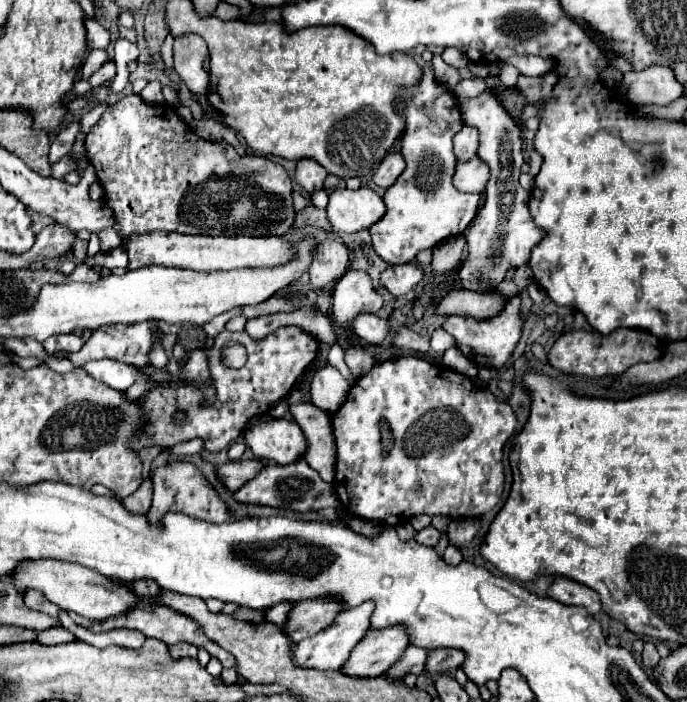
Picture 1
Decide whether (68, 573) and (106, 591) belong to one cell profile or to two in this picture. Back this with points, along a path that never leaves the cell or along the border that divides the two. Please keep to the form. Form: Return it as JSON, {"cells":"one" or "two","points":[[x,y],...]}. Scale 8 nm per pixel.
{"cells":"one","points":[[85,588]]}

